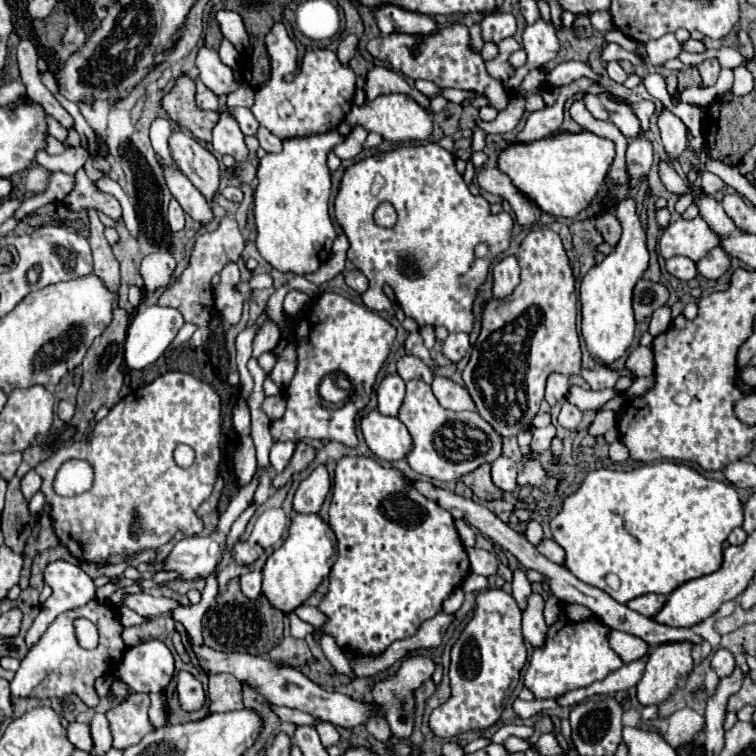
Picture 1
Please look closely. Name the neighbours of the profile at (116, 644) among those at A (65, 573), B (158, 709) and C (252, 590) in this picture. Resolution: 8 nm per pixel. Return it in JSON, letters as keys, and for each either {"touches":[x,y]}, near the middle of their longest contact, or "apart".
{"A":{"touches":[57,616]},"B":"apart","C":"apart"}

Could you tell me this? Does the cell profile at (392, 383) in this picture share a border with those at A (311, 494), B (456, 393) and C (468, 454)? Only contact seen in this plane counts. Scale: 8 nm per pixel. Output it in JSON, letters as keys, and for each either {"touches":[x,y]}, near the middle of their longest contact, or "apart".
{"A":"apart","B":"apart","C":{"touches":[403,398]}}

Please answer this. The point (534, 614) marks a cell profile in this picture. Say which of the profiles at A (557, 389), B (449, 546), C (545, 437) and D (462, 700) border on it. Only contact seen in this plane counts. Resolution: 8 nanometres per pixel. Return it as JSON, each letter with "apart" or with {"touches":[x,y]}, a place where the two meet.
{"A":"apart","B":"apart","C":"apart","D":{"touches":[520,626]}}

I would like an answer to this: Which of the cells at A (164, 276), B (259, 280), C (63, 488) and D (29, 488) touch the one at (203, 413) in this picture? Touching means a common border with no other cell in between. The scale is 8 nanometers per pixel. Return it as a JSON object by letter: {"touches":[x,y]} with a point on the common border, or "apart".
{"A":"apart","B":"apart","C":{"touches":[67,463]},"D":{"touches":[41,478]}}

